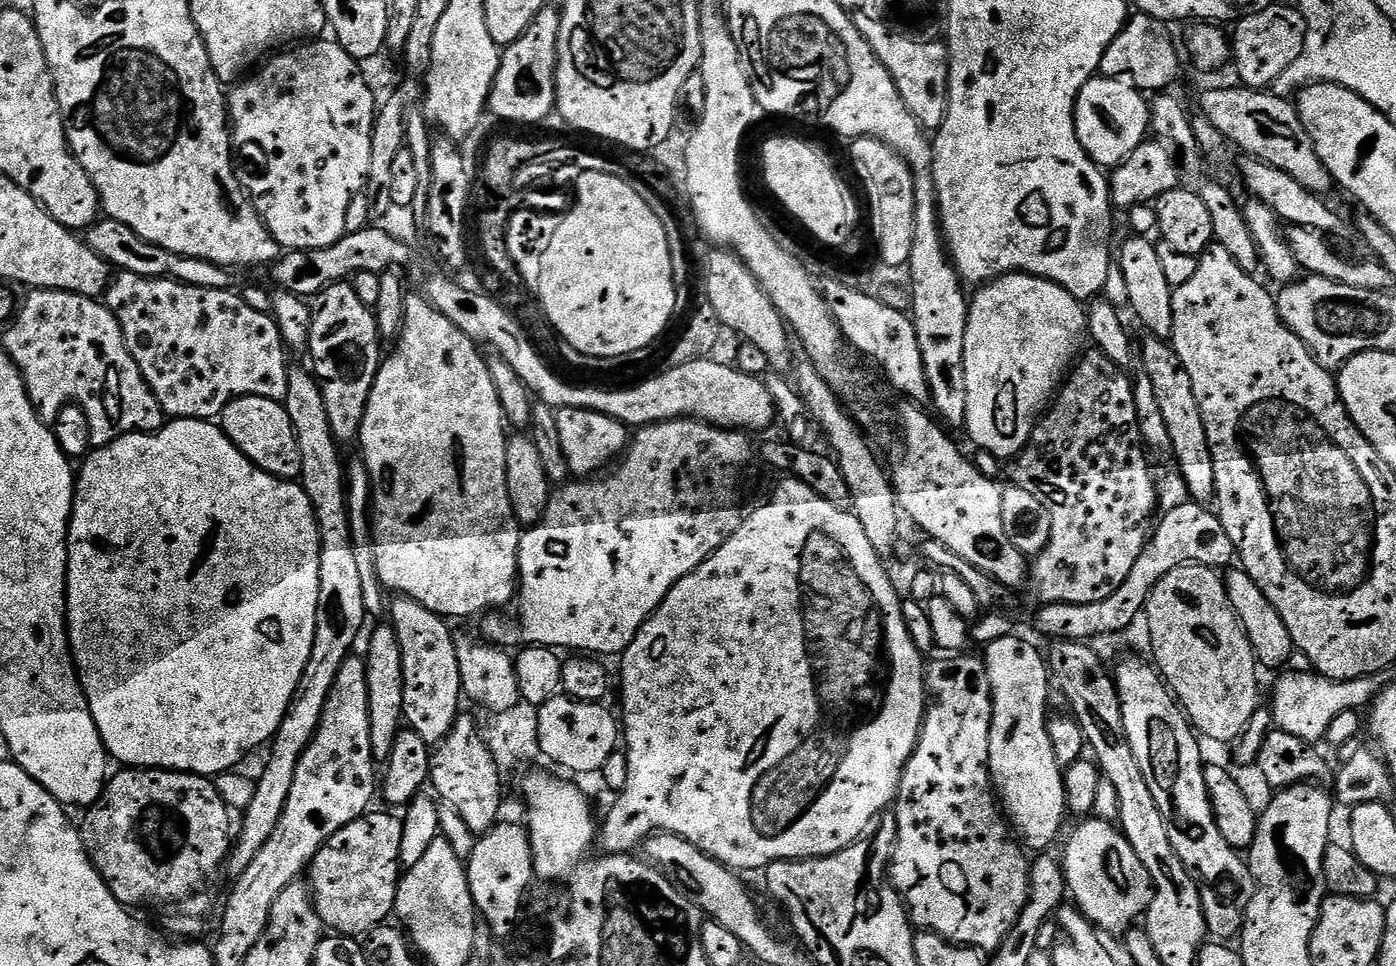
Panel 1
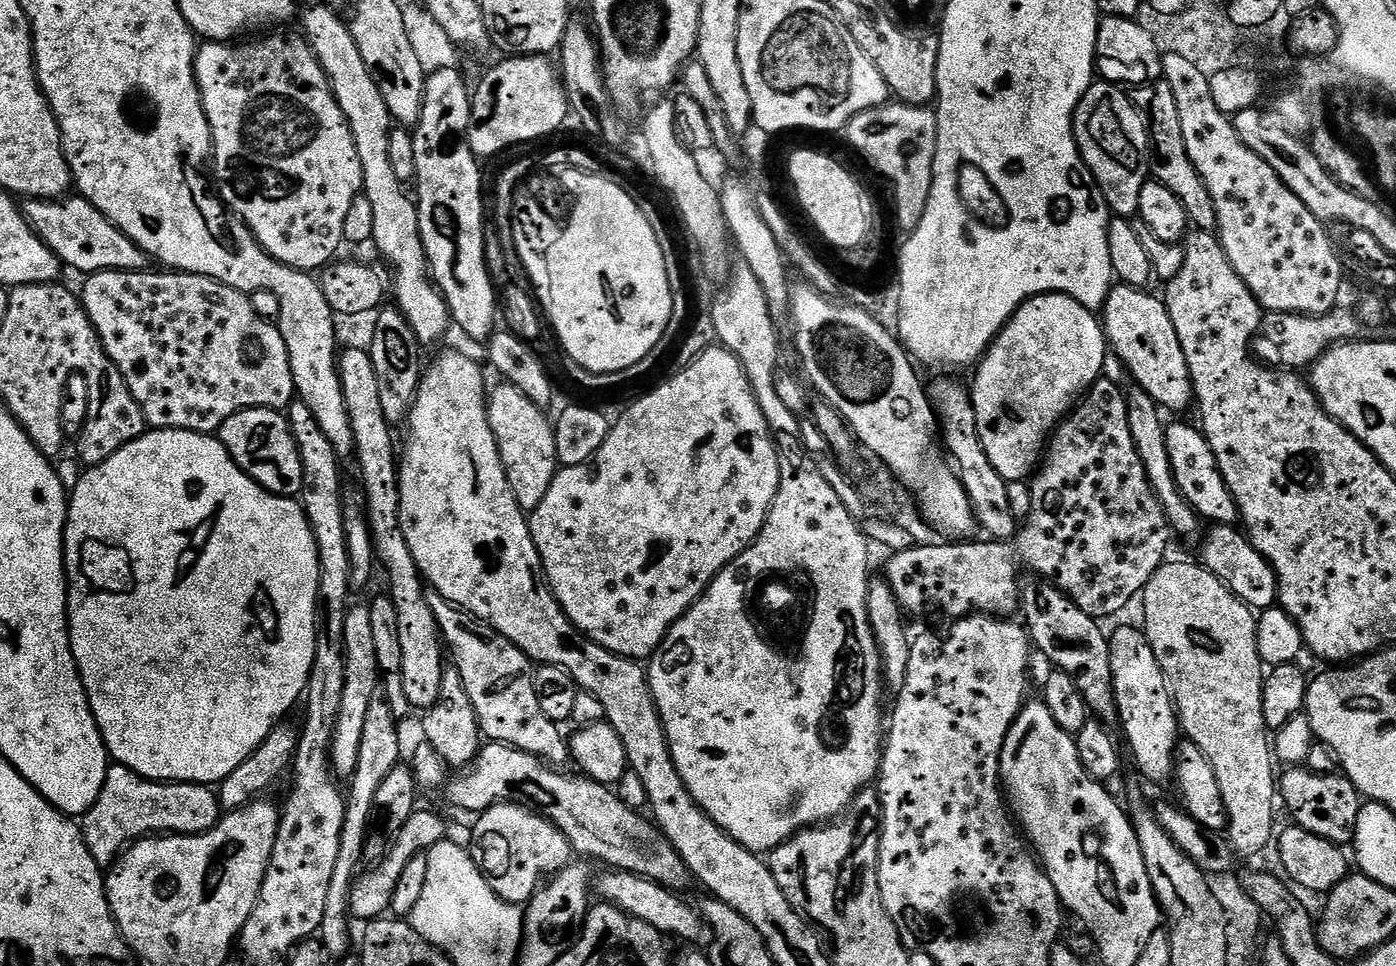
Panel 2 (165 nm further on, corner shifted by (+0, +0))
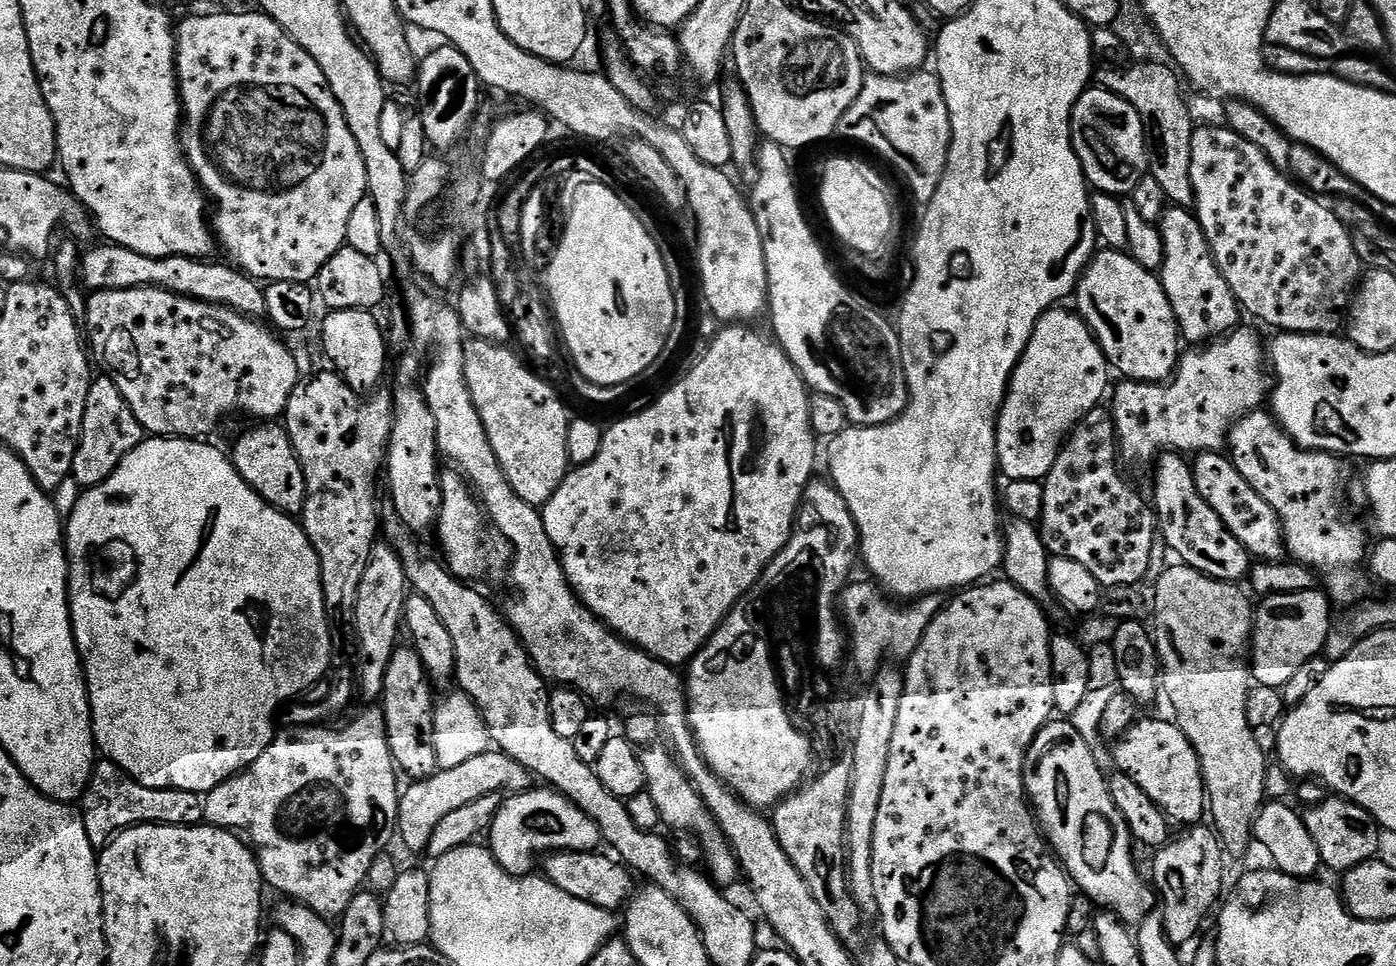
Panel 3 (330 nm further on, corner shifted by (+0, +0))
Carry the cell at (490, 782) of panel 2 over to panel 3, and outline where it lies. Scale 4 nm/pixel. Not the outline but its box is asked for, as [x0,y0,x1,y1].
[396,750,533,853]

